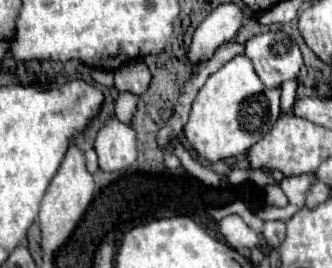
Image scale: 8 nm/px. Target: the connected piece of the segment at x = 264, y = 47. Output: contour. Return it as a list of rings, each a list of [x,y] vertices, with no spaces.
[[[261,32],[245,42],[245,56],[253,62],[257,76],[267,88],[279,88],[285,80],[297,78],[303,66],[301,50],[287,32]]]

